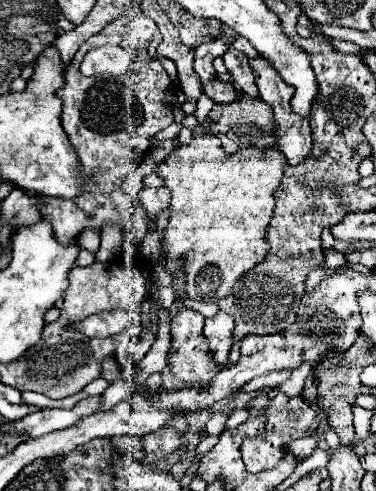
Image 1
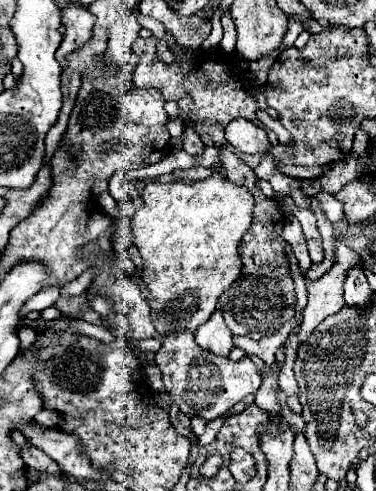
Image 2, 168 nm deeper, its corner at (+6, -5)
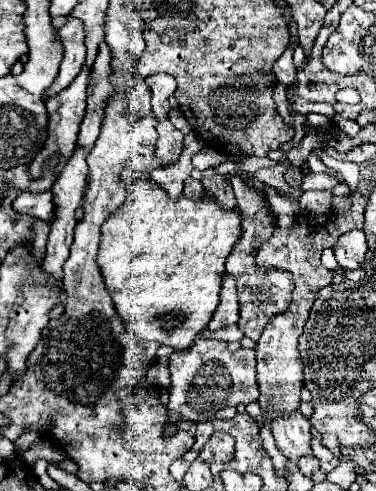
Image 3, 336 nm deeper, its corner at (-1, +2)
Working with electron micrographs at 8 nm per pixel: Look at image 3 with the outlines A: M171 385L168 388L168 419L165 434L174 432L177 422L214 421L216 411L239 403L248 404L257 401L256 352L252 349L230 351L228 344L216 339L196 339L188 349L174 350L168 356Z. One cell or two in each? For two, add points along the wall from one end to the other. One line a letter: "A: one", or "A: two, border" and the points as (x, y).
A: one

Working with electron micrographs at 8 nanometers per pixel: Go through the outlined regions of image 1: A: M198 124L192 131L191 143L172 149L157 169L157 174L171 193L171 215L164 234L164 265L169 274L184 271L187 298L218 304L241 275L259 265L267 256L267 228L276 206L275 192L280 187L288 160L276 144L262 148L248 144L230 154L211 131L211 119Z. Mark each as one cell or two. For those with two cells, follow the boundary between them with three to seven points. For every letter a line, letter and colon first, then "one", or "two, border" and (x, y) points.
A: one

